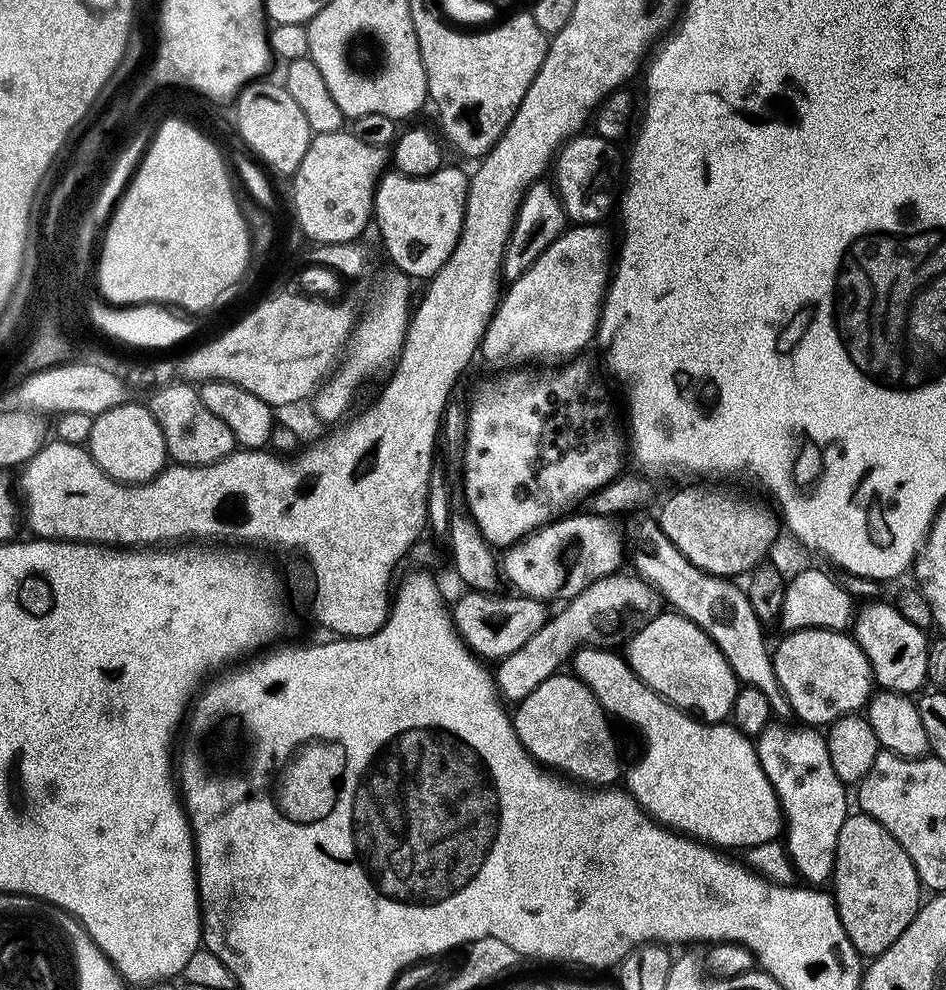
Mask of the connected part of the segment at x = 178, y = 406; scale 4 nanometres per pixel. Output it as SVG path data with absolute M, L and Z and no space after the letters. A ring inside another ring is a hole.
M161 383L151 393L146 407L162 430L169 457L178 464L209 464L233 451L234 440L228 428L206 408L199 391L191 383L168 383Z

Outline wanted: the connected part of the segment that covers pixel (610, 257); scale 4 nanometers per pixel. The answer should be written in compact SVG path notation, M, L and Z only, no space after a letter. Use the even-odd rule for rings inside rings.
M584 224L567 227L538 256L518 279L511 281L503 291L487 330L483 332L479 355L492 363L500 364L532 358L570 358L579 354L586 344L593 341L600 321L604 295L608 289L610 269L614 264L614 240L608 237L606 226Z

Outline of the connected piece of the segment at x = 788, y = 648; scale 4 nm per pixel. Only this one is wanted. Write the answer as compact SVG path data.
M803 628L783 638L785 640L777 648L775 645L772 652L772 665L792 707L792 716L801 725L830 725L838 718L859 713L872 699L872 667L856 639L847 631Z

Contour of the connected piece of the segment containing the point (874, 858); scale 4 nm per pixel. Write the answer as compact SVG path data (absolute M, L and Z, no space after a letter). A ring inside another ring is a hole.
M849 814L846 822L842 822L842 830L838 830L836 861L832 867L830 888L834 893L838 918L850 942L864 958L881 956L890 946L894 946L894 942L898 942L898 934L902 934L902 930L914 922L922 903L920 875L916 872L910 854L906 854L903 846L874 817L867 814Z

